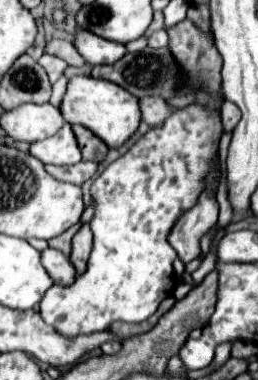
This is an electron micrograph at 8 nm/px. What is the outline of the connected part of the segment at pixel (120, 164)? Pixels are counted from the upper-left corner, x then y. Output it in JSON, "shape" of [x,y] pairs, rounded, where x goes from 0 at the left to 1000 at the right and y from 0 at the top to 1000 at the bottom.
{"shape":[[[740,271],[717,287],[678,292],[624,334],[578,339],[539,371],[523,371],[484,408],[446,418],[399,455],[376,461],[353,492],[353,513],[376,529],[368,571],[353,576],[360,608],[360,661],[345,676],[337,713],[306,724],[267,755],[205,750],[159,787],[159,834],[205,855],[229,876],[298,887],[329,876],[407,871],[446,845],[547,850],[585,834],[616,797],[671,766],[671,682],[678,655],[655,645],[647,624],[678,582],[733,555],[779,503],[795,497],[795,466],[810,466],[810,439],[849,397],[849,366],[864,355],[857,297],[771,271]]]}

